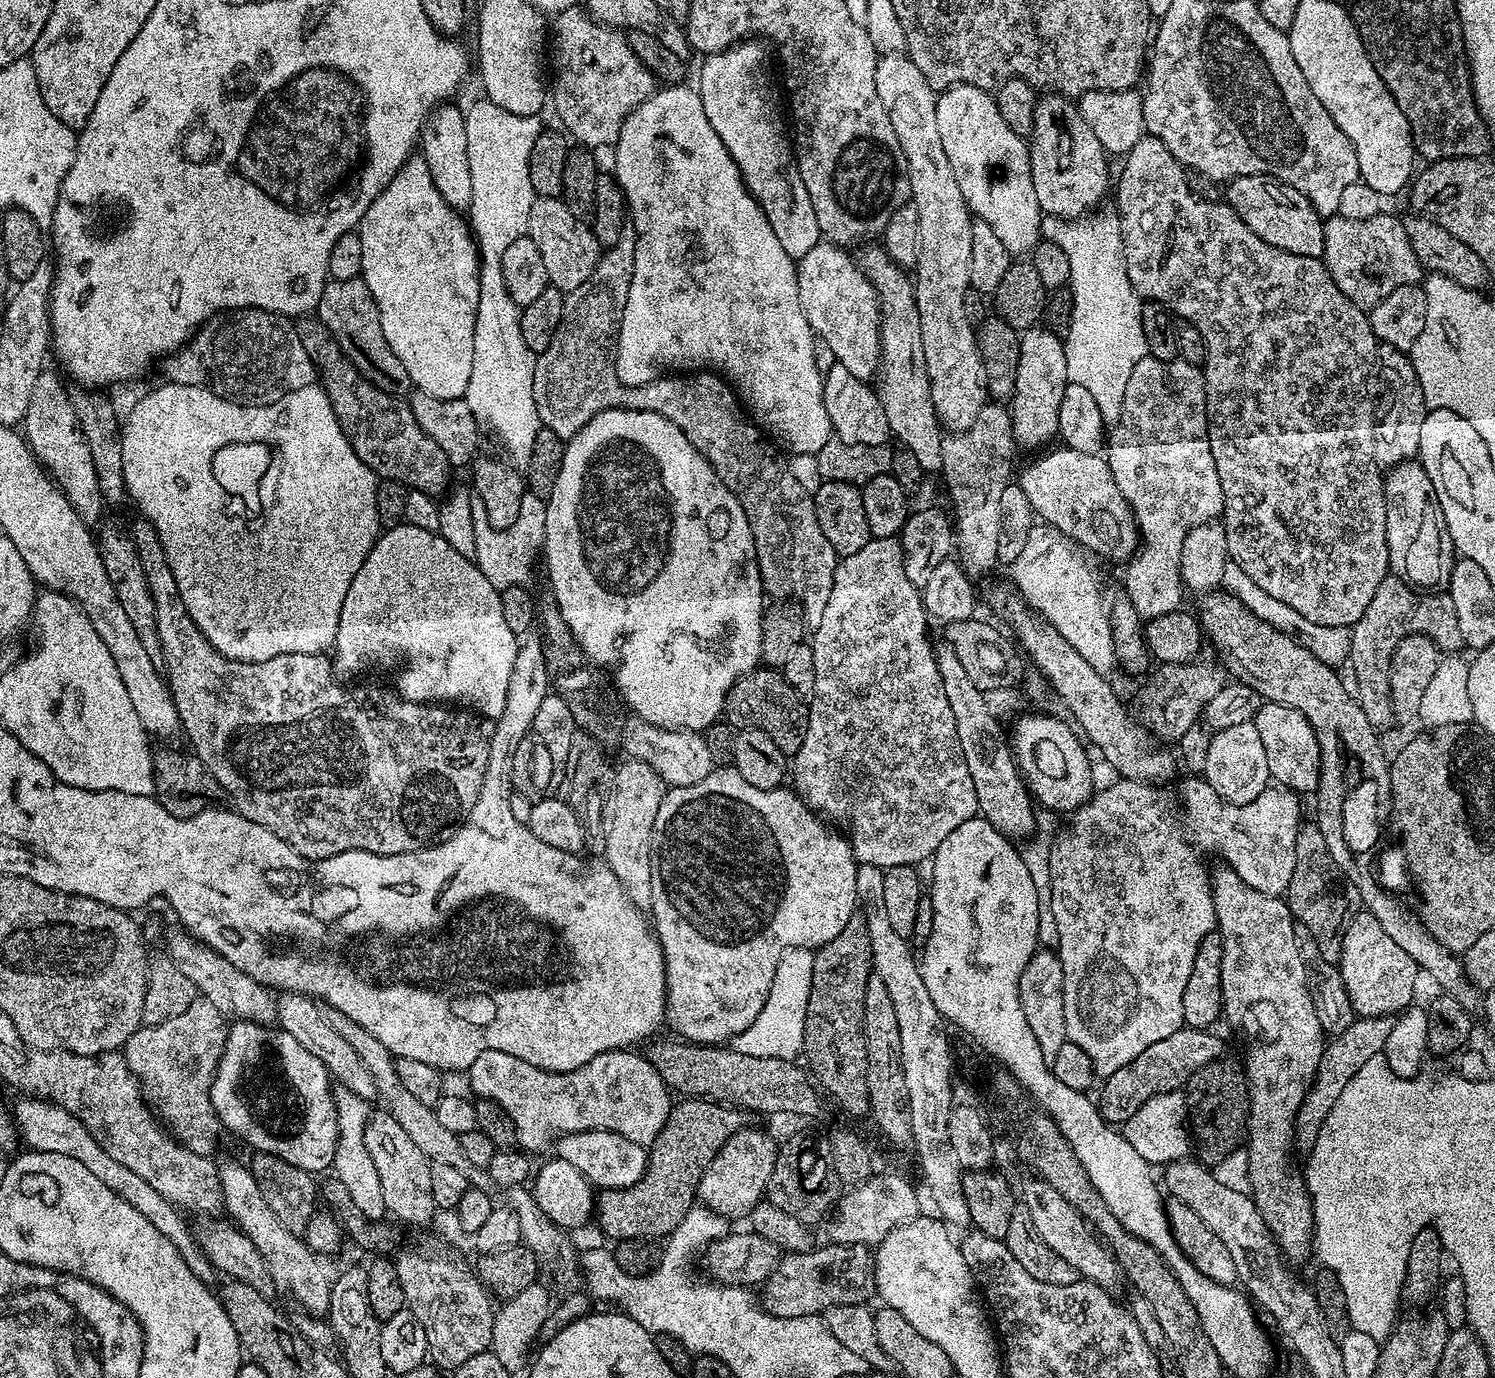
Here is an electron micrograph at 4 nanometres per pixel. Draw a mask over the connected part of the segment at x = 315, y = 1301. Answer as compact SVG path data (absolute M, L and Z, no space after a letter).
M236 1160L219 1161L218 1171L223 1211L228 1211L227 1219L257 1247L277 1293L285 1292L286 1295L293 1296L304 1307L305 1313L327 1313L332 1286L330 1276L324 1273L324 1268L320 1265L321 1257L297 1233L286 1230L286 1226L282 1226L278 1218L274 1218L274 1210L266 1206L266 1198L262 1198L262 1190L258 1190L252 1177L252 1169L247 1163L239 1164Z

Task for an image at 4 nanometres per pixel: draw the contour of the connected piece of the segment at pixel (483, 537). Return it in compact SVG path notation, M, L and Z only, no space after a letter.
M527 499L520 508L520 515L508 528L494 528L487 518L475 521L475 561L482 574L495 589L509 589L510 586L527 585L539 552L543 549L545 534L545 503Z

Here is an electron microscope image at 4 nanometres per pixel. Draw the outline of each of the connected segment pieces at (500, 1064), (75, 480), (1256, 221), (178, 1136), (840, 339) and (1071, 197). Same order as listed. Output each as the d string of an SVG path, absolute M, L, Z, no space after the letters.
M486 1050L466 1069L471 1095L493 1100L514 1118L516 1144L529 1154L551 1149L554 1135L606 1130L651 1146L674 1107L670 1089L654 1066L636 1050L599 1052L572 1072L547 1072L502 1050Z
M45 370L38 374L34 390L30 390L30 406L26 406L22 435L28 442L28 449L36 455L44 471L56 481L57 488L64 493L70 506L74 506L80 519L89 526L96 526L101 523L100 511L106 507L106 501L100 493L98 478L90 458L90 446L80 430L80 417L76 415L72 405L70 389L60 381L61 373L56 372Z
M1261 172L1249 176L1239 176L1227 181L1226 203L1232 207L1234 214L1238 214L1238 218L1242 218L1242 222L1246 222L1246 226L1250 226L1250 230L1254 230L1254 234L1258 234L1258 238L1262 238L1262 242L1270 242L1270 246L1274 246L1278 250L1286 250L1290 254L1302 254L1306 258L1323 257L1324 220L1306 197L1298 190L1294 190L1294 186L1283 184L1275 176L1263 176Z
M197 995L196 1000L190 1002L190 1006L182 1010L182 1014L178 1014L178 1018L166 1018L166 1022L161 1024L144 1024L134 1034L130 1034L122 1049L126 1066L134 1074L145 1104L152 1109L172 1139L194 1150L194 1154L199 1156L209 1157L212 1154L212 1140L218 1139L220 1132L222 1133L222 1125L216 1117L210 1090L220 1061L220 1049L226 1031L225 1022L225 1017L214 1008L213 1003L208 1002L206 997Z
M821 242L814 245L801 260L797 260L798 302L802 302L802 314L806 314L806 322L810 322L813 333L821 336L834 350L836 363L846 366L854 378L871 381L880 366L880 295L866 278L859 263L848 255L838 244Z
M1044 94L1036 101L1036 109L1033 112L1033 130L1030 135L1030 151L1028 154L1030 158L1030 174L1034 178L1034 194L1038 194L1038 206L1041 213L1047 214L1052 218L1059 218L1061 220L1076 220L1079 216L1091 213L1097 207L1096 204L1104 195L1109 195L1110 192L1110 176L1108 180L1108 160L1110 160L1109 153L1105 152L1102 142L1098 142L1098 138L1094 138L1094 134L1090 130L1090 126L1086 126L1086 122L1080 116L1079 107L1069 97L1061 96L1059 94Z

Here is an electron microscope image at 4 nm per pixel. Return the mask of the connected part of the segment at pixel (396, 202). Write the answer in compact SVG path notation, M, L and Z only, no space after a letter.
M413 155L406 163L398 170L398 174L389 182L386 187L378 194L378 198L374 198L374 202L370 202L370 206L366 210L366 214L360 220L358 225L360 233L360 241L362 242L362 270L360 276L366 282L366 286L370 290L370 294L374 298L374 302L378 306L378 318L382 322L382 334L386 334L386 342L390 342L390 350L394 350L394 354L398 354L398 358L402 361L402 366L406 366L406 374L408 375L409 385L415 391L422 394L430 394L430 398L442 398L443 400L462 400L467 397L468 387L470 386L470 370L474 366L474 322L478 314L478 286L480 285L480 253L476 251L476 242L472 235L472 229L469 221L457 209L450 205L442 198L442 194L438 194L438 190L434 186L434 178L430 176L430 166L426 166L423 155Z

